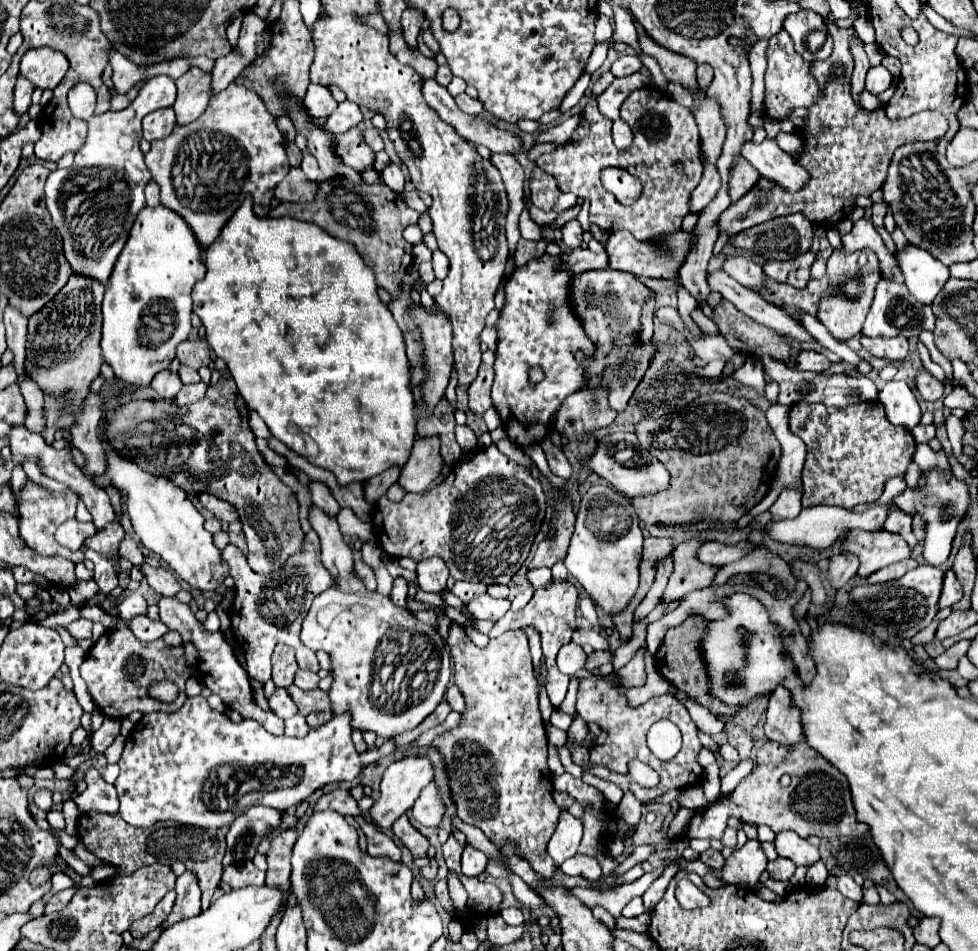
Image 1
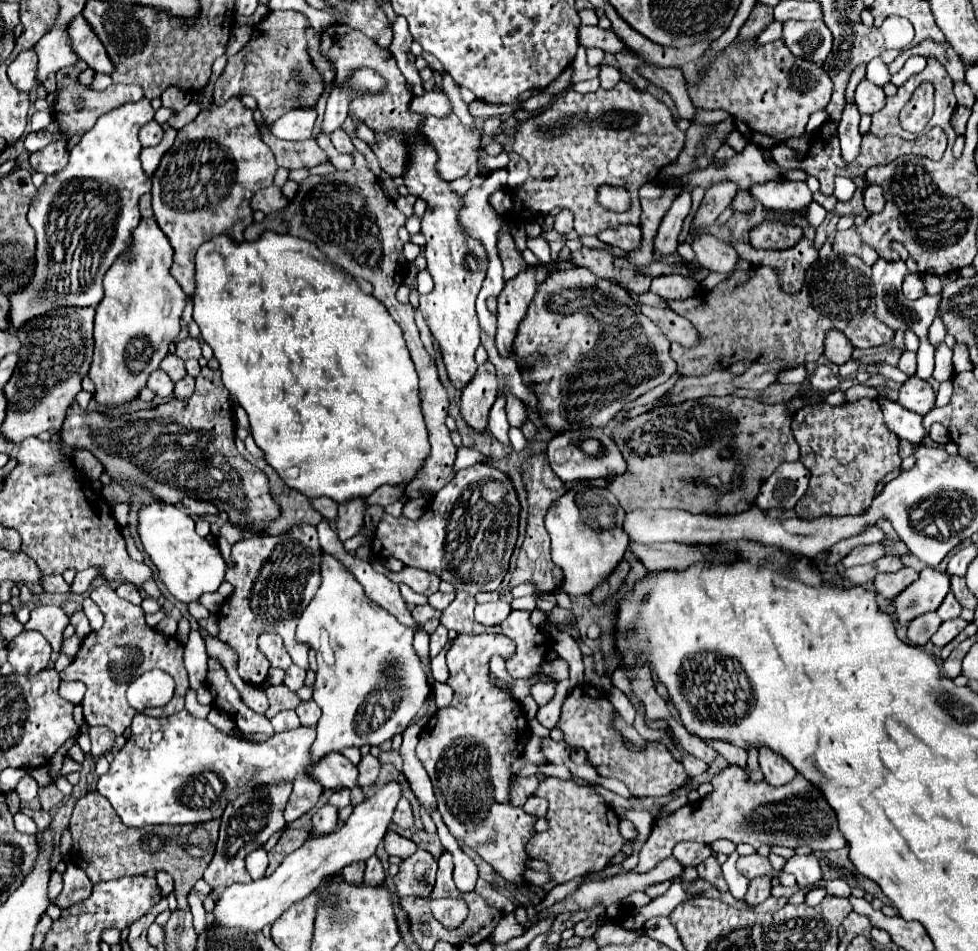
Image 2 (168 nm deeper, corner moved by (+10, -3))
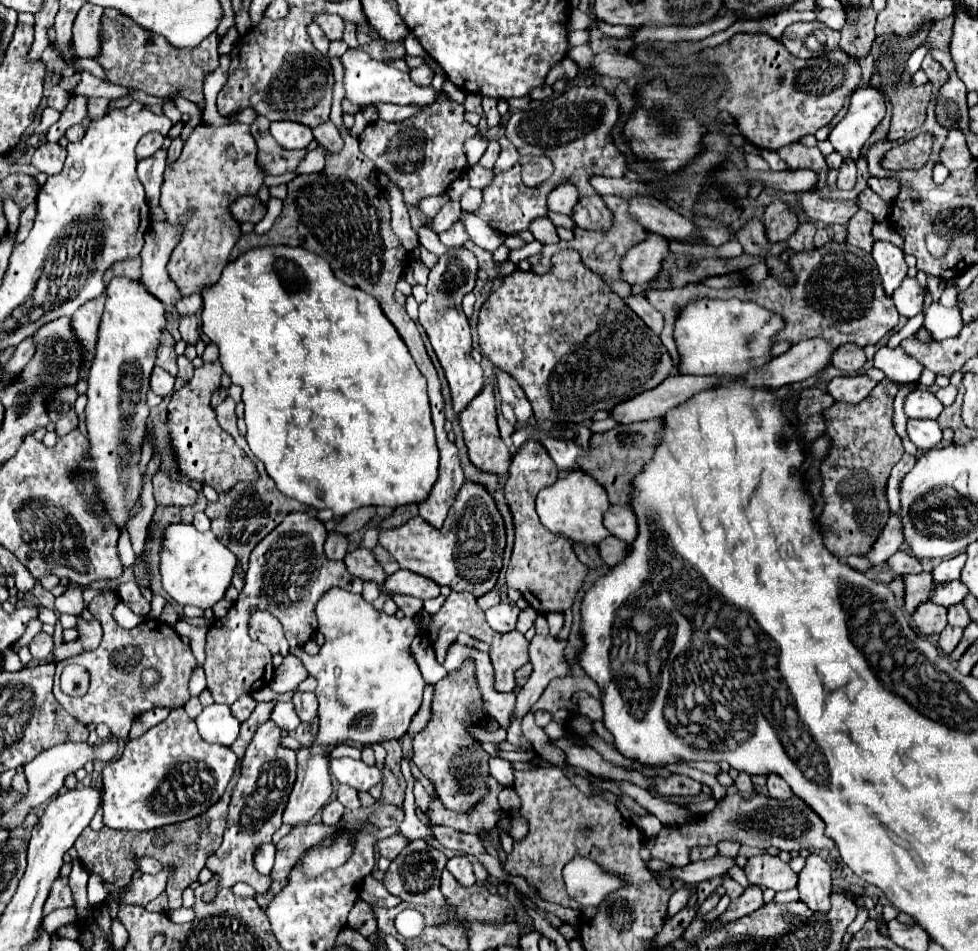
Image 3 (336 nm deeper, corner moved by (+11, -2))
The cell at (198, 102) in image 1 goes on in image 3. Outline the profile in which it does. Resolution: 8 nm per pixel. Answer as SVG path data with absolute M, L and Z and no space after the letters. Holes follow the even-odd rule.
M160 150L148 160L138 162L138 176L146 188L146 200L154 208L160 202L160 188L164 182L164 168L166 168L166 152Z

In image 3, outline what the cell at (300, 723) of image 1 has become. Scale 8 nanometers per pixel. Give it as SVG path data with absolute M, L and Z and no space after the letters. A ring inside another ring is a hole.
M278 702L270 714L270 718L286 732L292 732L298 728L300 718L294 712L294 704L292 702Z

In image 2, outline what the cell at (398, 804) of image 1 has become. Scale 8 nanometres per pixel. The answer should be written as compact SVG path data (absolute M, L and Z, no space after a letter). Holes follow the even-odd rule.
M391 781L391 783L375 789L369 797L365 797L363 803L353 807L351 817L347 819L347 823L341 829L329 833L329 837L319 837L319 839L307 841L297 851L289 853L273 875L261 877L247 885L237 883L237 885L227 887L215 901L213 923L227 927L227 929L239 927L239 929L247 929L247 931L261 931L265 925L271 925L293 903L305 899L321 883L323 877L339 873L345 865L349 865L353 861L369 859L375 853L381 839L385 837L399 799L401 799L401 785L397 781Z

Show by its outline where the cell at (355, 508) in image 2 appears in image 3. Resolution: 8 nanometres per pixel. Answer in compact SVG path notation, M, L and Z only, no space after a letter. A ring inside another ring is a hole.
M328 534L328 540L324 544L324 554L328 560L344 560L348 548L348 538L346 536L332 536Z

